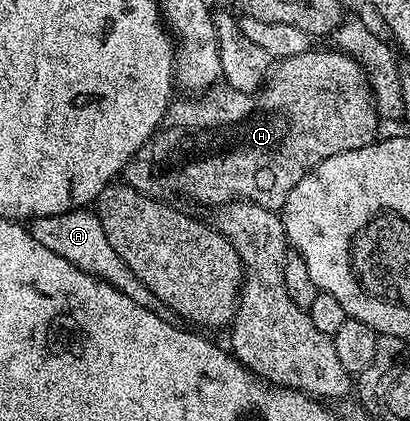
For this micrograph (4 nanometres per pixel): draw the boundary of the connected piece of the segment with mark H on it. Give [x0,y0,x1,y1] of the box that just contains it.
[123,50,382,209]

